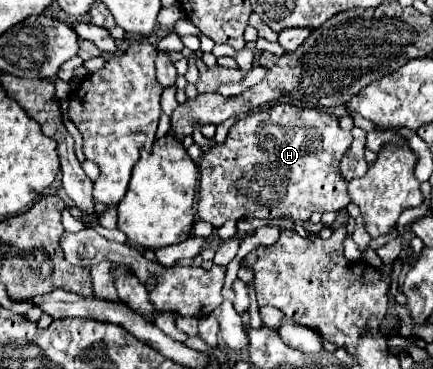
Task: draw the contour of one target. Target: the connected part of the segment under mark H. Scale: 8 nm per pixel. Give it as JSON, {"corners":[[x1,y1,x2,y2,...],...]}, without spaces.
{"corners":[[274,104,274,106,266,106,258,112,252,112,252,114,246,114,242,116,230,130,228,134,228,140,224,144,216,144,210,152,204,154,202,162,200,162,200,200,198,200,198,214,204,222,210,222,212,226,222,226,226,220,234,218,244,218,244,216,250,216,250,218,276,218,276,216,282,216,282,214,292,214,300,220,308,220,312,216,312,212,338,212,338,210,344,210,348,204,350,204,350,196,348,196,348,182,342,178,340,174,340,160,344,156,344,152,350,148,352,144,352,134,350,132,344,132,340,126,338,126,338,116,332,114,332,112,326,112,326,110,312,110,312,108,296,108,296,106,290,106,290,104]]}

